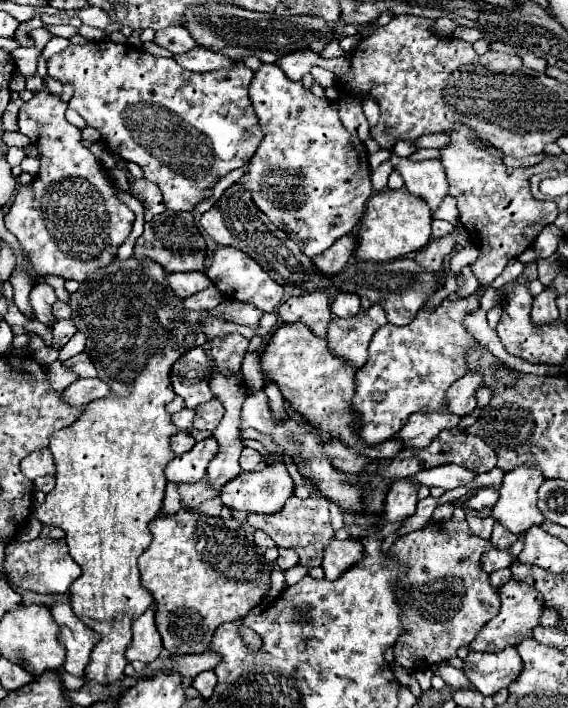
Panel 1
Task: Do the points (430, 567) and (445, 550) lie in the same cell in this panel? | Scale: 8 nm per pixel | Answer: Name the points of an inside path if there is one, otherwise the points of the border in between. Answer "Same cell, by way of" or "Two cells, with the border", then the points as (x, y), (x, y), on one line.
Same cell, by way of (438, 559)

